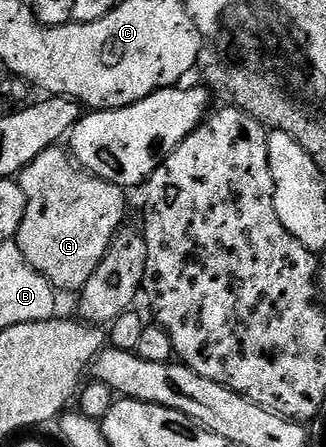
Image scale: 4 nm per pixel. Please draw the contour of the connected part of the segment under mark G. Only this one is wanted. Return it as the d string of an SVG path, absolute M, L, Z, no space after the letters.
M60 147L42 151L19 174L26 191L26 219L18 227L16 242L34 267L57 291L78 291L94 275L124 221L124 193L119 185L103 181L80 168Z

